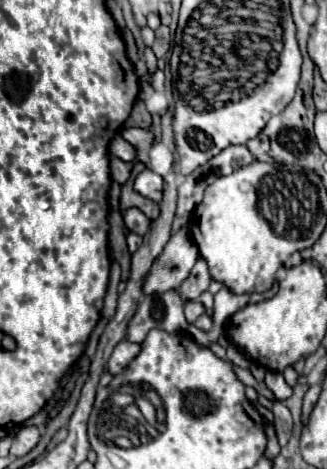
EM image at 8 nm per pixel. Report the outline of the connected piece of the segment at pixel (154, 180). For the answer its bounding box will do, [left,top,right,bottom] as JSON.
[135,168,163,204]

